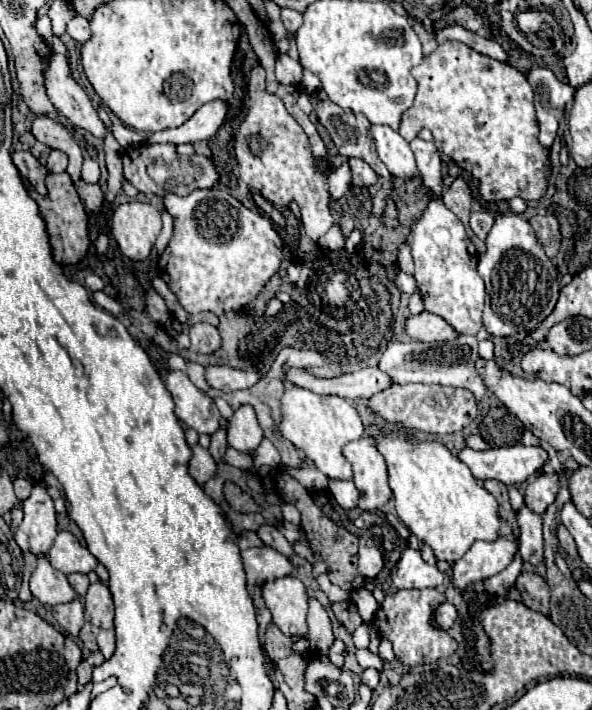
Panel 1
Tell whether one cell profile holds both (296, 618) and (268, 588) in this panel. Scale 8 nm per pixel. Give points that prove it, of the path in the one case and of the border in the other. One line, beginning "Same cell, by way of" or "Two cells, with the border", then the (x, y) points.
Same cell, by way of (284, 596)

